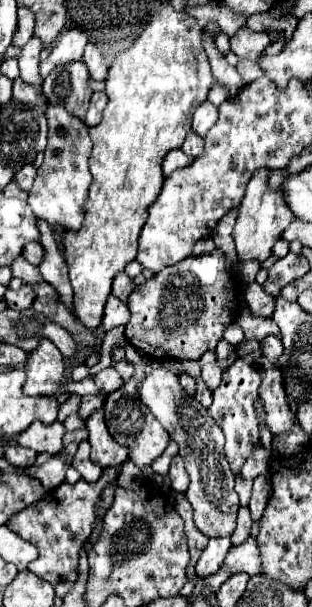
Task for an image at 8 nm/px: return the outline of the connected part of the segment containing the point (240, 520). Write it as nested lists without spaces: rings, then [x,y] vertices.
[[[241,508],[241,510],[239,510],[239,516],[237,516],[237,528],[235,528],[235,532],[231,534],[233,546],[239,546],[243,540],[249,538],[249,534],[251,534],[251,524],[253,524],[253,520],[251,520],[249,510],[247,510],[247,508]]]

